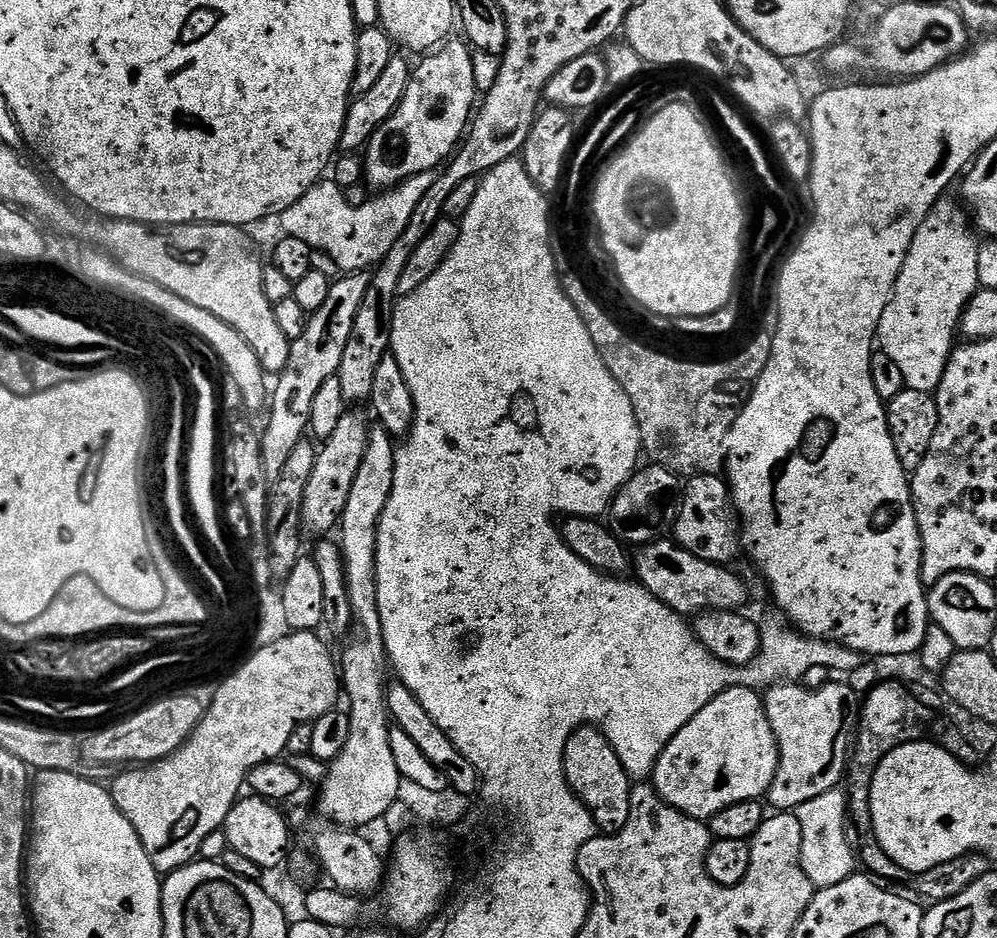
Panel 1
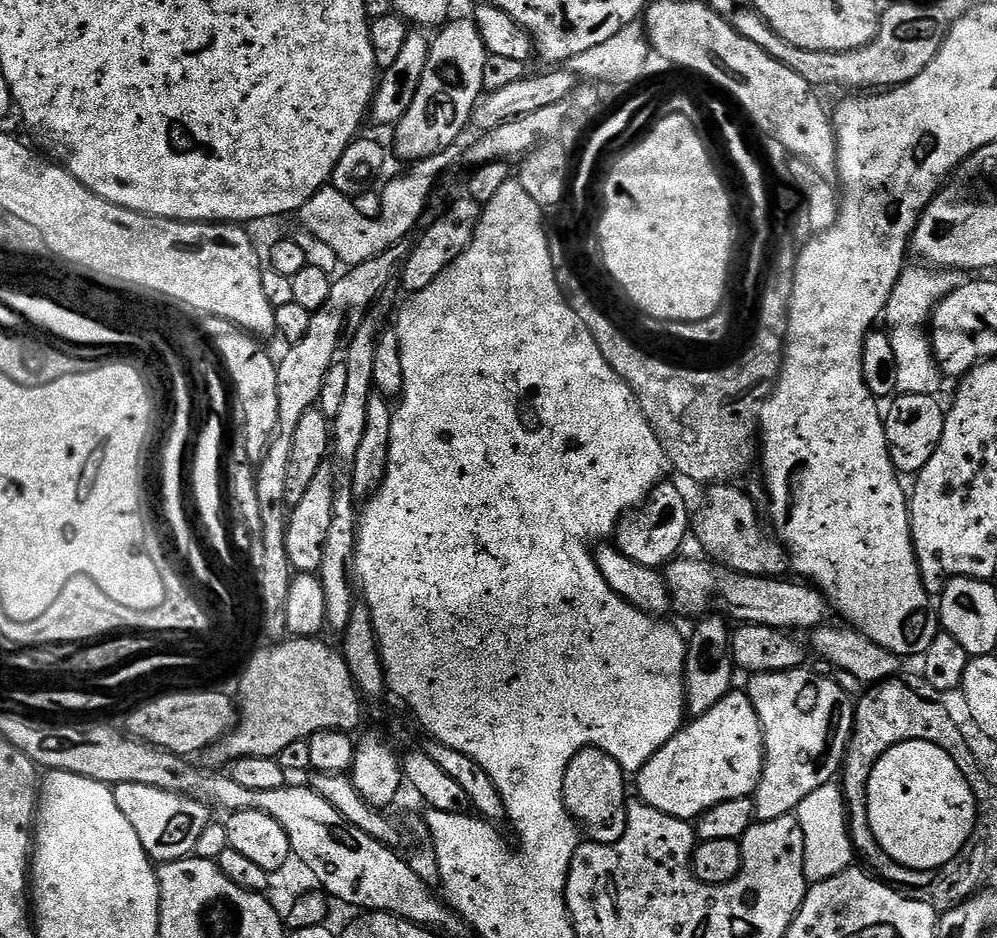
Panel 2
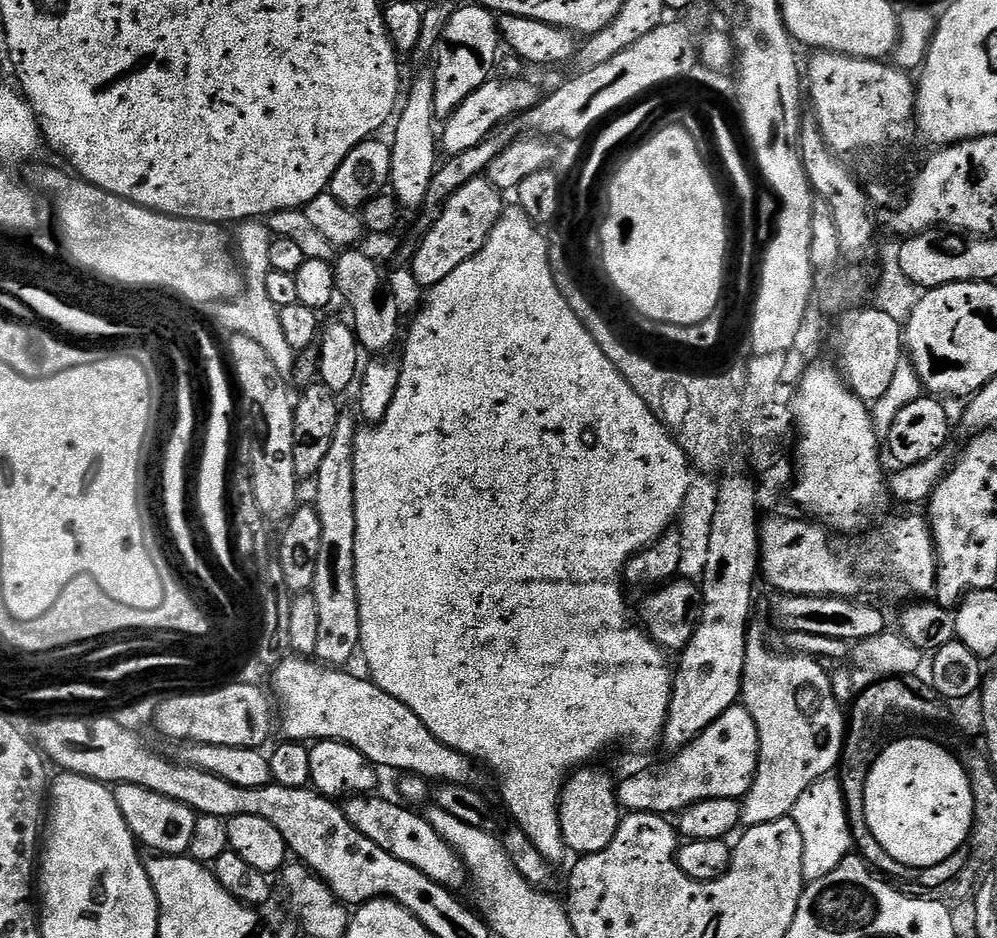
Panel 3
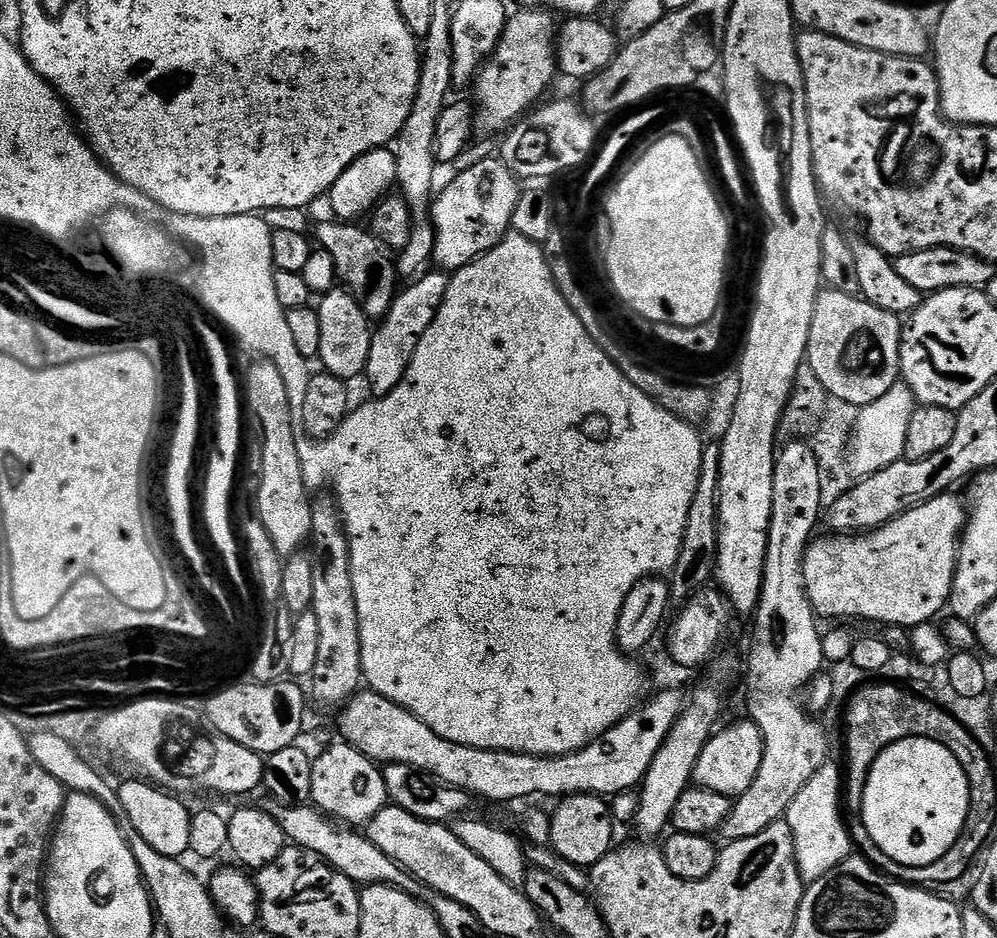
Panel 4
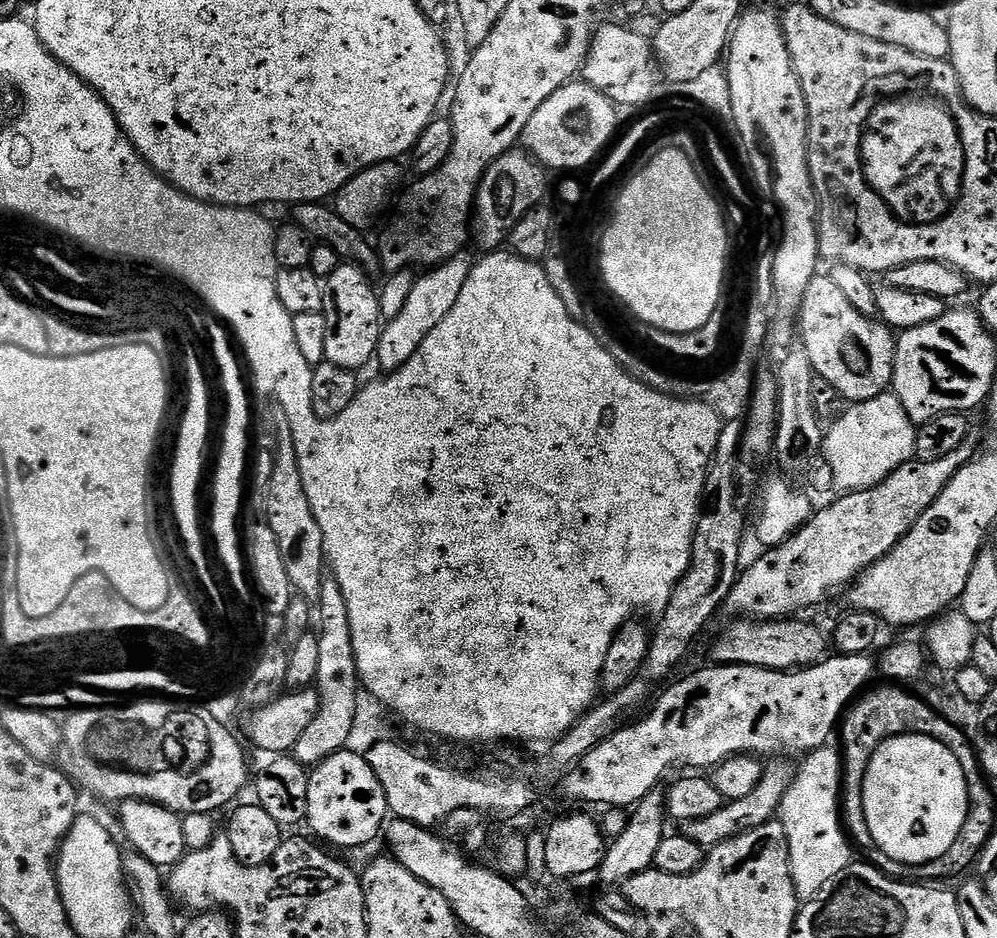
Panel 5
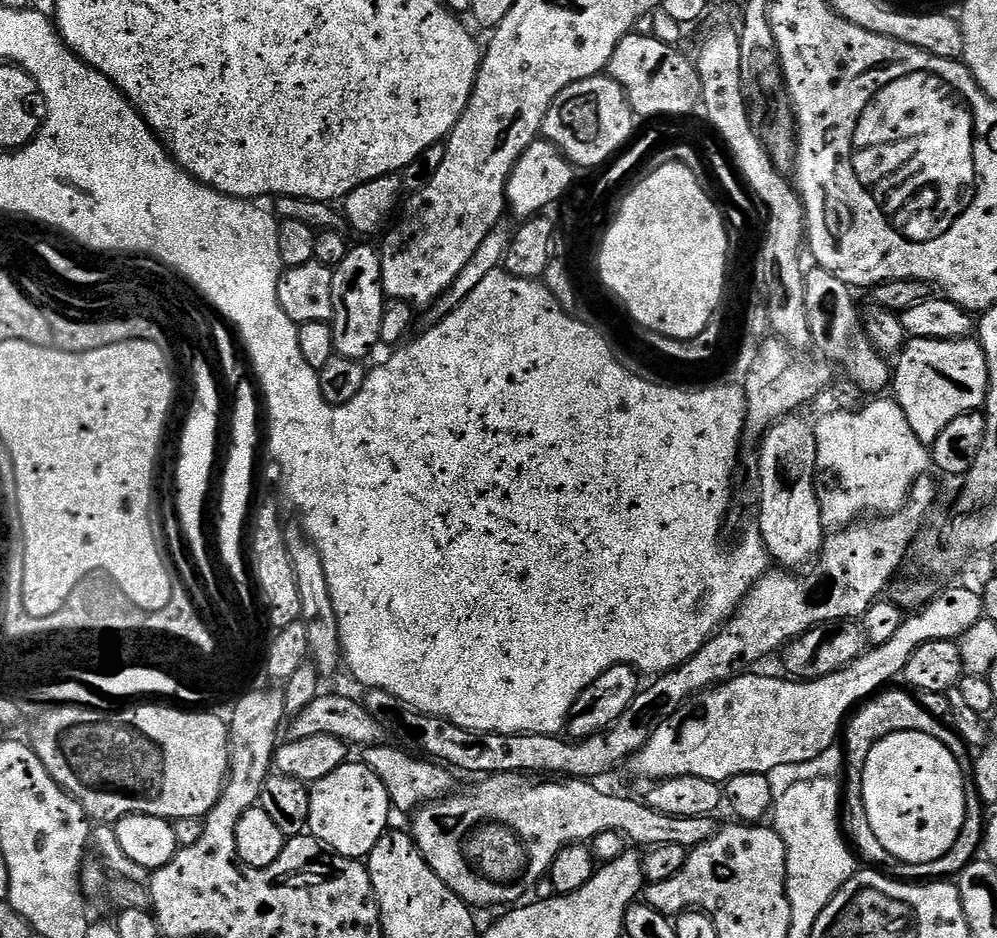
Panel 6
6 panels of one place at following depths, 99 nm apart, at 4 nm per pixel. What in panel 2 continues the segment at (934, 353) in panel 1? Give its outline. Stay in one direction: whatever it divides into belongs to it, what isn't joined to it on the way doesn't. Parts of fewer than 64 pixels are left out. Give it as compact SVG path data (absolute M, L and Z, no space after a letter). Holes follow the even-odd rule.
M908 266L900 273L882 320L883 323L888 323L886 331L890 338L890 346L894 346L894 362L898 370L896 392L936 396L939 393L942 373L932 352L930 317L941 300L945 300L950 293L966 283L966 276L965 273L955 270L941 270L931 266L919 267Z

